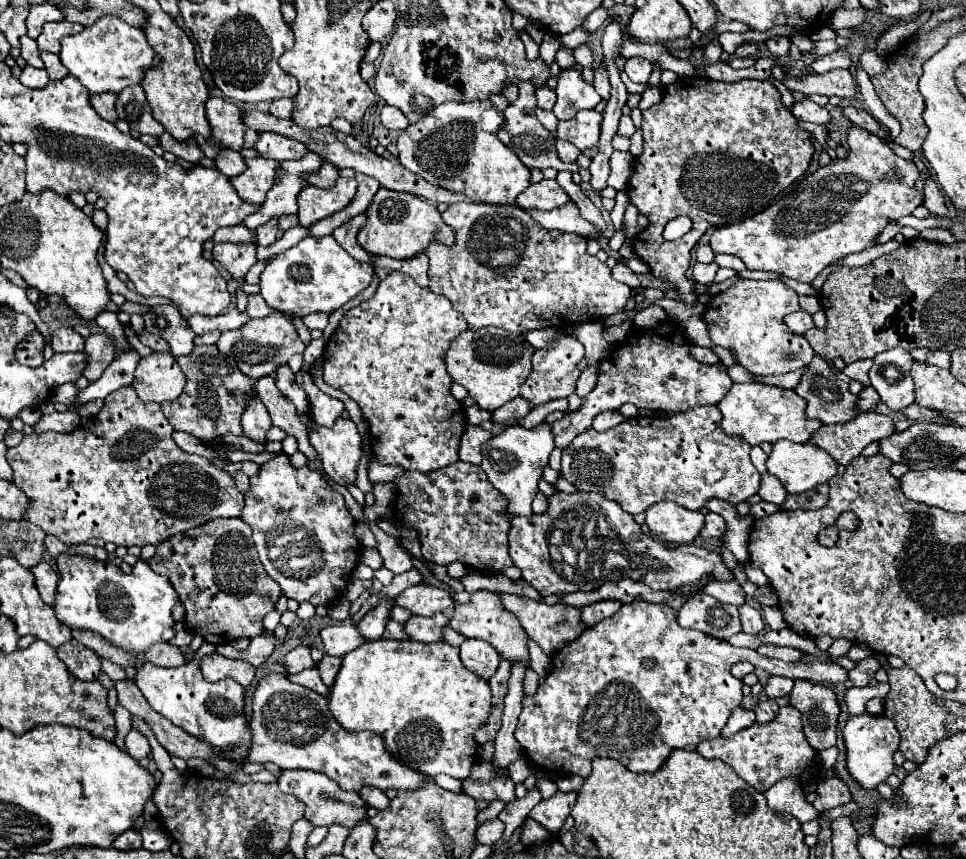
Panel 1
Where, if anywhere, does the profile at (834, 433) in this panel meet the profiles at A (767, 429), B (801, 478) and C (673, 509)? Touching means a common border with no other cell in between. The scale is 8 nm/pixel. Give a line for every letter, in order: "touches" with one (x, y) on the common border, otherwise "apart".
A: touches (815, 431)
B: touches (825, 451)
C: apart

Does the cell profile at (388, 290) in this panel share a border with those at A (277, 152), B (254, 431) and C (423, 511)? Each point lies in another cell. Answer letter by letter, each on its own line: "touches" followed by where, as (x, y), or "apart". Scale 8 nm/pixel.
A: apart
B: apart
C: touches (433, 470)

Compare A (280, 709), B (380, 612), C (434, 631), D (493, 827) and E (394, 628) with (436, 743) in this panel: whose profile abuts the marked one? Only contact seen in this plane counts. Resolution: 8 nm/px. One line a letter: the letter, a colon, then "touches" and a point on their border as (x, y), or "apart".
A: touches (376, 733)
B: touches (373, 640)
C: touches (423, 641)
D: apart
E: touches (394, 639)

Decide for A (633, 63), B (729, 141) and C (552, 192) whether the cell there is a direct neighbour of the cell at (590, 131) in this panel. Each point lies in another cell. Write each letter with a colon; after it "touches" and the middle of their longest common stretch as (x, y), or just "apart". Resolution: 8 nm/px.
A: apart
B: apart
C: apart

